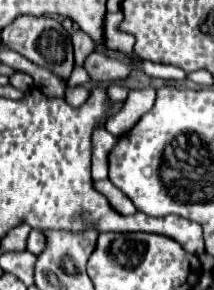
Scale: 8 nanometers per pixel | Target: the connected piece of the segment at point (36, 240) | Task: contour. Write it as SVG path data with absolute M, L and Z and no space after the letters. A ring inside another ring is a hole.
M34 230L34 232L28 236L28 250L38 256L40 252L44 252L44 248L46 248L46 236L44 236L42 232Z

